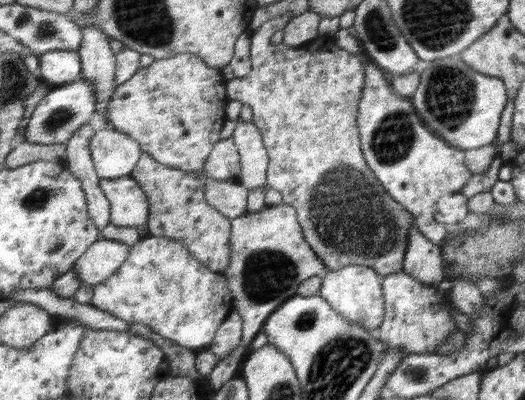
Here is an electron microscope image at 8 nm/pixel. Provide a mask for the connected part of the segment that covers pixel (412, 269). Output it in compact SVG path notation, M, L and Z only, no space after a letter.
M410 228L403 270L419 282L436 288L445 279L446 274L441 254L442 249L439 244L430 241L417 228Z

